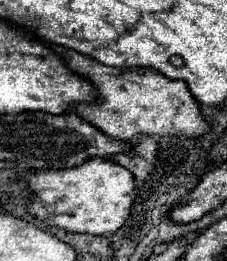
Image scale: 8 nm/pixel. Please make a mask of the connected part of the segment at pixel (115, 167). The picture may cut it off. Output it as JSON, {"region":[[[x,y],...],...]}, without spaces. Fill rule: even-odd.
{"region":[[[92,158],[78,168],[40,170],[26,174],[24,180],[32,190],[30,214],[68,232],[86,232],[92,236],[114,234],[130,218],[136,200],[136,184],[132,172],[112,160]]]}

